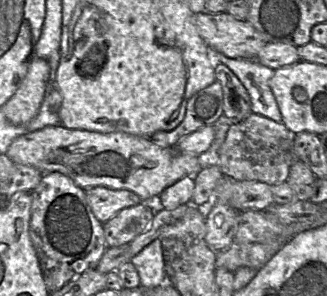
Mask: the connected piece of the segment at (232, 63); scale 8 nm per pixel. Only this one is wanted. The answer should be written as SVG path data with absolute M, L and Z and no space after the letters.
M213 53L216 63L228 67L247 90L251 111L267 117L277 123L282 122L282 115L269 85L274 70L260 64L256 59L228 58L220 53Z

